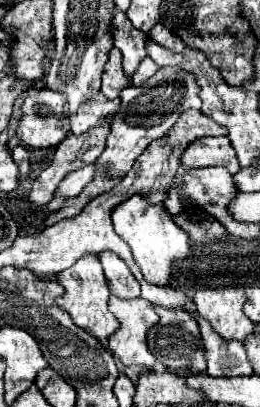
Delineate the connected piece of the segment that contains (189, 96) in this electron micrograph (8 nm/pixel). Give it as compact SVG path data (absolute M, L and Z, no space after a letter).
M159 68L155 72L155 76L151 76L149 80L145 80L139 86L127 86L121 92L121 104L119 110L113 116L113 124L111 124L111 134L107 138L107 148L103 150L103 156L99 156L97 166L107 162L107 166L113 168L113 176L111 182L107 182L101 176L95 176L95 180L87 186L87 192L83 196L79 196L79 200L71 200L69 206L63 206L57 214L53 214L51 218L45 220L45 224L55 224L55 220L63 220L67 216L75 216L83 210L83 206L87 204L87 200L91 200L93 196L111 190L111 186L115 186L125 174L127 170L133 168L137 156L157 138L163 138L173 126L173 122L177 120L177 114L183 112L183 108L201 108L201 98L199 98L199 84L195 80L193 74L183 74L177 76L173 80L163 78L163 68Z

